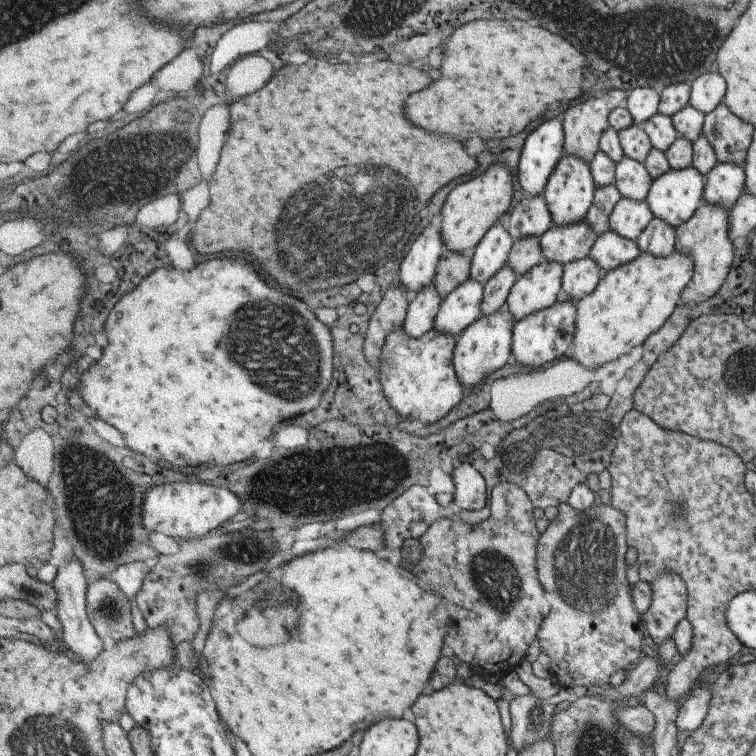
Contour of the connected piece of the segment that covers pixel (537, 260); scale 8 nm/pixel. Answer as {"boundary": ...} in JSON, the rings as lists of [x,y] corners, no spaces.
{"boundary":[[[522,238],[516,241],[509,265],[518,272],[518,276],[530,274],[540,264],[547,261],[541,238]]]}

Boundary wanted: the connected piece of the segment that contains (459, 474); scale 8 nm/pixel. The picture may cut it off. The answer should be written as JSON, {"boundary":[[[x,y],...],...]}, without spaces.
{"boundary":[[[461,464],[453,472],[458,490],[455,494],[457,506],[465,511],[479,511],[489,506],[490,490],[487,478],[472,464]]]}

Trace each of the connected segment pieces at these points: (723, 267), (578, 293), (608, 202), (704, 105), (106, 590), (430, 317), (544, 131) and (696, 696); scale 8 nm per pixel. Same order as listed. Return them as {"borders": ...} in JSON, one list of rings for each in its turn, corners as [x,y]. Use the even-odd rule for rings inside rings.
{"borders":[[[[702,201],[692,218],[676,229],[675,251],[680,254],[690,254],[694,264],[692,278],[681,294],[682,303],[695,306],[710,300],[728,277],[734,262],[734,252],[738,247],[728,238],[728,220],[729,212],[722,206]]],[[[592,255],[584,260],[565,265],[563,288],[565,300],[572,300],[578,304],[584,298],[591,297],[606,273]]],[[[615,184],[595,188],[595,202],[592,205],[591,213],[588,214],[588,222],[592,223],[592,230],[598,236],[611,231],[608,219],[620,198],[622,196]]],[[[718,71],[702,74],[690,83],[689,105],[706,116],[723,102],[725,92],[726,81]]],[[[102,578],[92,583],[88,598],[88,612],[104,640],[114,638],[119,643],[138,636],[132,621],[132,598],[118,582]]],[[[435,280],[414,302],[411,302],[405,324],[408,334],[414,338],[422,338],[434,330],[444,301]]],[[[560,118],[548,119],[530,133],[521,158],[520,182],[524,193],[542,196],[566,154],[567,130]]],[[[712,678],[700,684],[690,698],[684,702],[677,712],[676,728],[680,732],[684,730],[695,731],[708,714],[708,702],[710,701],[710,685]]]]}

